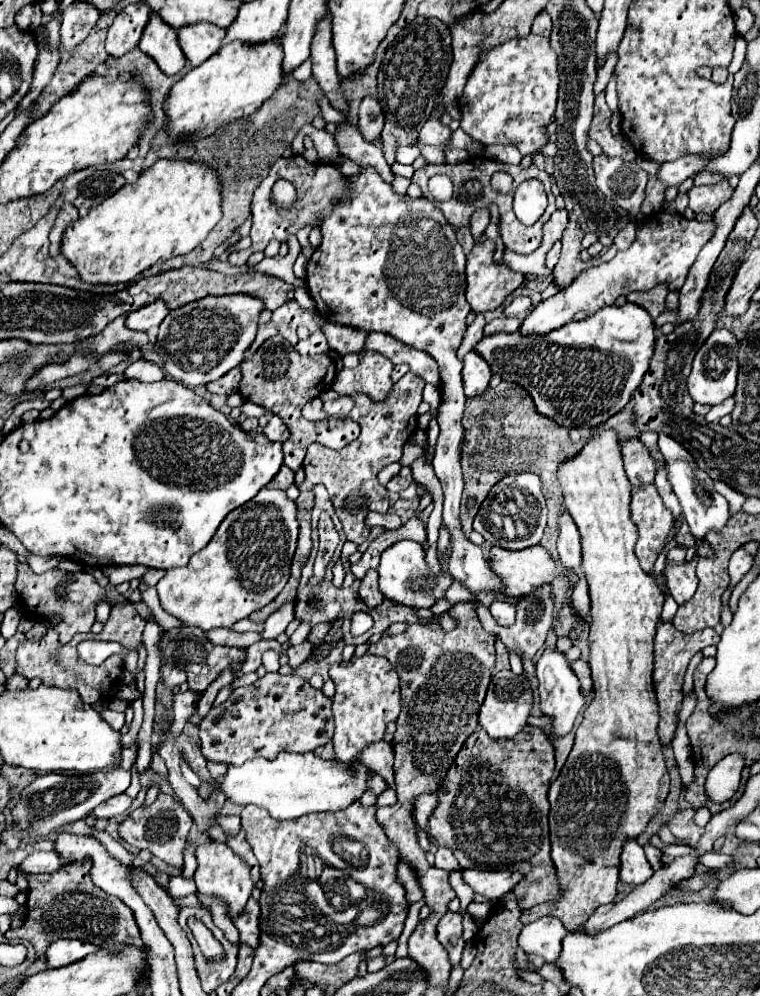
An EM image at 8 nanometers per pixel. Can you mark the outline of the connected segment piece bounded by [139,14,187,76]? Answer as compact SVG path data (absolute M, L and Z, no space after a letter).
M155 14L145 28L145 34L139 42L139 50L153 58L155 64L167 76L179 74L187 64L185 56L181 54L181 48L177 46L177 32L171 26L165 26L165 22L161 22Z

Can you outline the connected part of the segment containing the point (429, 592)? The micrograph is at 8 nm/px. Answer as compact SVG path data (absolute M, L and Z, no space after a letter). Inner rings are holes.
M401 540L393 544L389 550L385 550L385 554L381 554L381 564L377 572L379 572L379 592L383 594L383 598L413 610L433 608L437 600L445 598L445 590L451 584L449 576L437 576L427 568L425 550L421 548L419 542L413 540Z

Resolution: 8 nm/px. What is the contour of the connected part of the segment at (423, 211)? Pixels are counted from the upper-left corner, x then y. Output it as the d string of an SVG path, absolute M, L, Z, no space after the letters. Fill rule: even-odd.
M361 168L359 174L351 176L349 180L349 196L341 202L337 202L331 210L331 214L321 222L321 234L323 240L319 248L313 252L311 260L307 262L307 276L305 284L315 300L317 312L327 322L355 326L367 332L385 332L393 338L405 342L407 346L413 346L417 350L423 350L431 354L439 362L439 376L441 376L441 404L437 408L437 422L439 422L439 438L435 446L433 456L433 470L443 486L445 504L443 504L443 522L449 528L453 548L449 558L449 574L453 580L465 584L471 592L489 590L497 596L501 596L501 582L493 578L493 570L489 570L489 564L485 562L485 554L479 546L471 544L459 524L459 506L461 506L461 492L463 492L463 476L459 466L459 452L463 444L463 408L465 408L465 394L461 384L461 362L455 356L461 338L467 330L467 314L471 312L471 306L465 302L465 252L459 246L453 228L441 214L441 210L429 202L427 198L409 198L407 194L393 192L391 184L387 184L377 170Z

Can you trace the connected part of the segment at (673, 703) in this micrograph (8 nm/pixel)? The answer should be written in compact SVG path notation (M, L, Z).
M661 622L655 636L655 670L653 670L653 682L655 682L655 694L661 710L661 722L659 722L659 740L663 740L663 746L669 746L675 736L675 728L679 724L679 710L683 700L683 676L689 666L689 660L701 652L703 648L717 645L719 638L713 628L706 628L695 634L683 634L673 628L669 622Z

